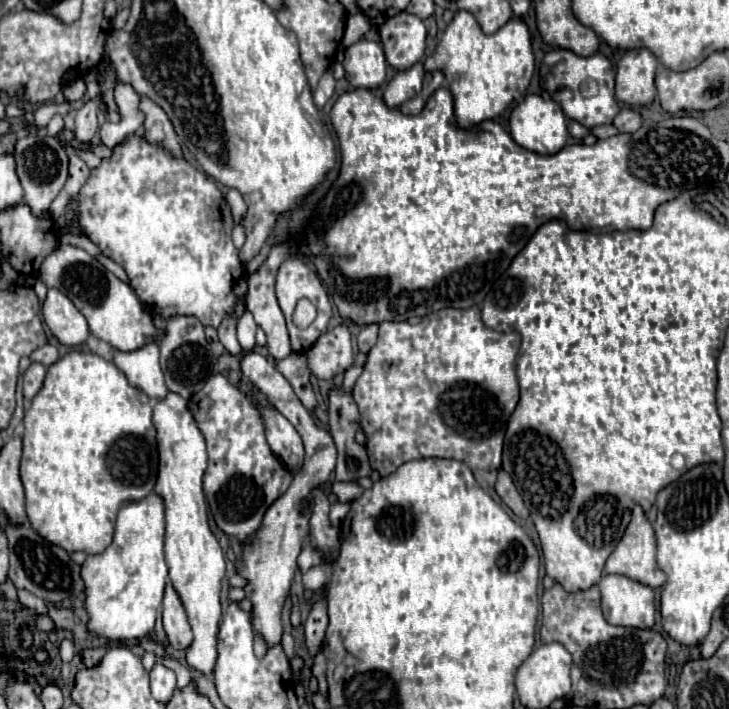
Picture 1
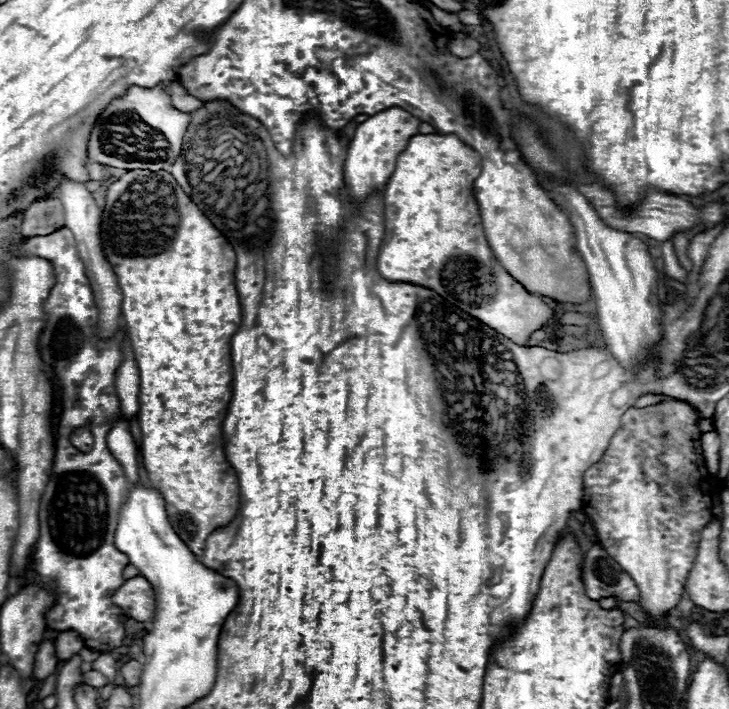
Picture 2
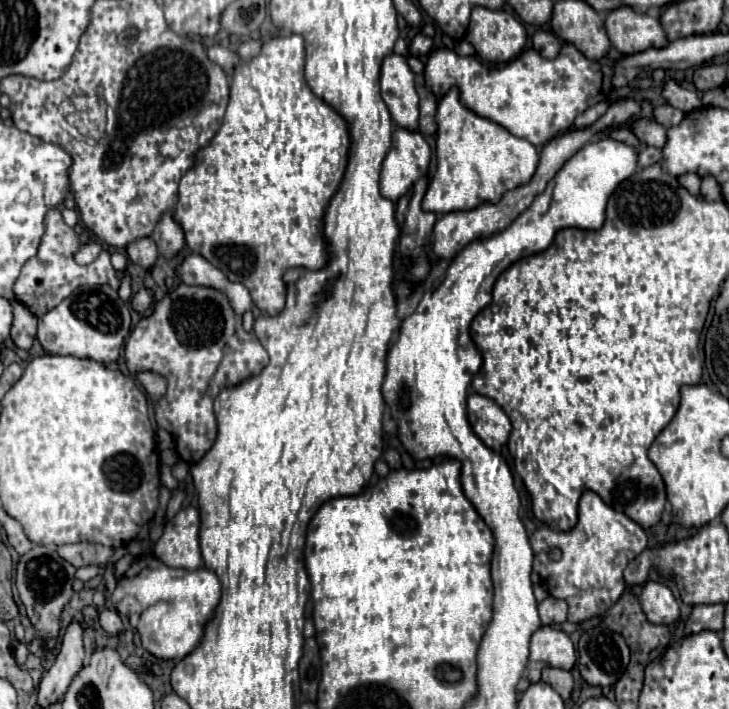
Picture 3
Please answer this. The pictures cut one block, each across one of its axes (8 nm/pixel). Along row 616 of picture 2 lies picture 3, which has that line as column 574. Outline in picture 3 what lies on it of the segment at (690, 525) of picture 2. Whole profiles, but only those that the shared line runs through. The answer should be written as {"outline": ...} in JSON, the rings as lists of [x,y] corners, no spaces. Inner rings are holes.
{"outline":[[[542,626],[534,632],[530,640],[528,656],[528,682],[536,684],[540,680],[542,668],[562,668],[570,670],[576,664],[576,650],[570,636],[558,628]]]}

